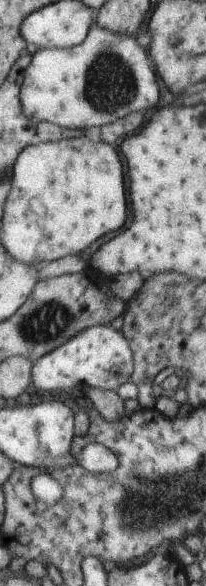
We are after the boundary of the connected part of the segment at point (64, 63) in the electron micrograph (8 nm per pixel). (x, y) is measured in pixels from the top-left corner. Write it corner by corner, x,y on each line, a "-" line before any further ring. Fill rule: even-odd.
97,23
91,26
87,39
81,45
38,49
33,53
33,61
24,73
20,95
22,108
25,115
37,125
49,122
69,129
101,128
127,117
129,113
153,107
161,97
157,73
147,51
137,43
137,39
119,37
119,34
114,34

